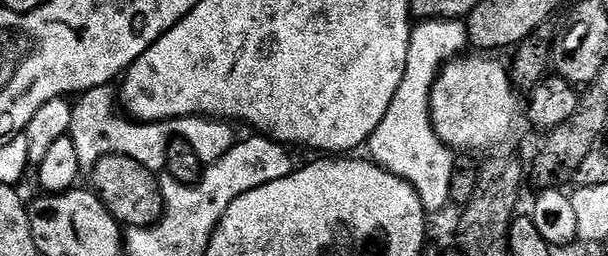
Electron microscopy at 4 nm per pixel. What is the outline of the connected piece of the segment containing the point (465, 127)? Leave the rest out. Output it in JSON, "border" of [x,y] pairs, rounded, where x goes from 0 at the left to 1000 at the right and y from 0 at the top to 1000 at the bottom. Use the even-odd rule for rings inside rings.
{"border":[[[808,215],[768,219],[750,223],[724,273],[709,355],[709,465],[737,578],[788,605],[793,582],[814,590],[819,566],[844,547],[863,488],[863,426],[854,414],[855,367],[832,250],[813,238]]]}

